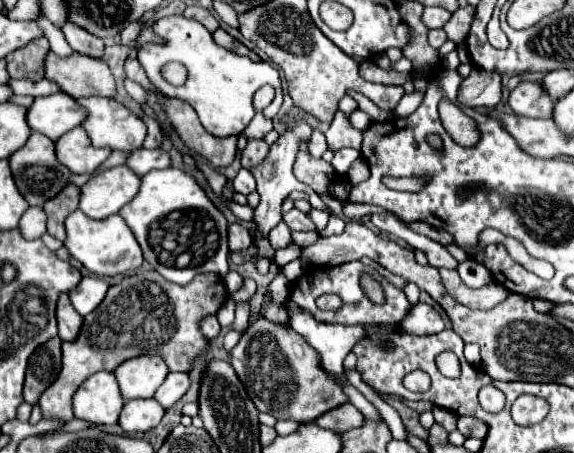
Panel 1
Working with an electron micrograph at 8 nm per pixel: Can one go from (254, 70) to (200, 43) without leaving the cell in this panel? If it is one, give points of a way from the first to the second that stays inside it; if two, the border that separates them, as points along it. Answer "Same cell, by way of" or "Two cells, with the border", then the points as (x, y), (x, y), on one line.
Same cell, by way of (226, 68)

